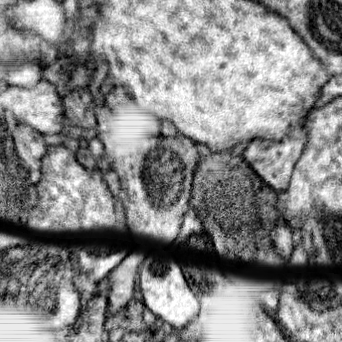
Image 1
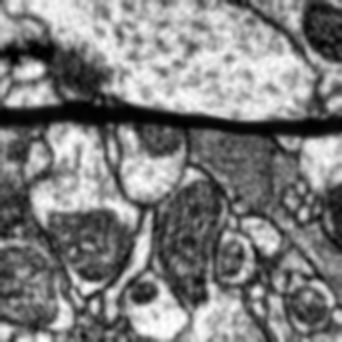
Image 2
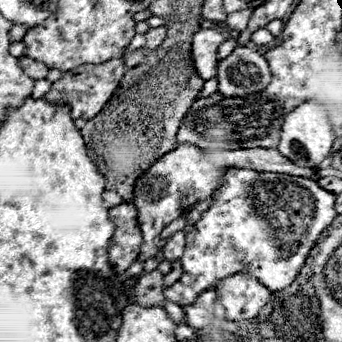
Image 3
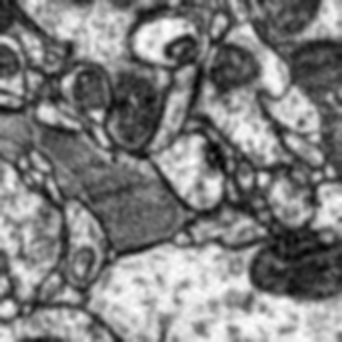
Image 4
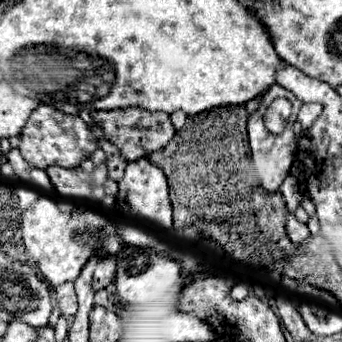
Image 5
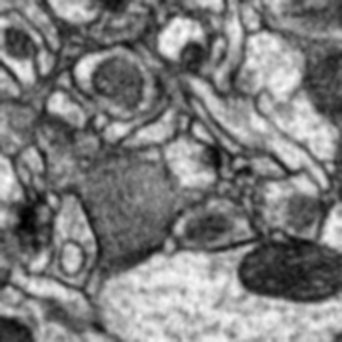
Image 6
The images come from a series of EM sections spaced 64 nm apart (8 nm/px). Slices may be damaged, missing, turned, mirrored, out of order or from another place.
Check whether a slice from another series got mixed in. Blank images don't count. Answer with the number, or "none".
none

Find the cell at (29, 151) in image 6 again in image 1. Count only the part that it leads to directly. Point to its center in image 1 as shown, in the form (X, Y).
(281, 235)

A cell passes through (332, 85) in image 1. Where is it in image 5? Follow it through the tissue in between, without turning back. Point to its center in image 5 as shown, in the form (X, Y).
(310, 113)

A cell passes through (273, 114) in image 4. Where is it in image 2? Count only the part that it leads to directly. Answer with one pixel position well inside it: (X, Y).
(38, 158)

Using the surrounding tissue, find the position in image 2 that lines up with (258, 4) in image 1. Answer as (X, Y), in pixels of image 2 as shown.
(256, 11)

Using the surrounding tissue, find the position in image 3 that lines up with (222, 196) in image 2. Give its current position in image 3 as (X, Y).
(196, 102)

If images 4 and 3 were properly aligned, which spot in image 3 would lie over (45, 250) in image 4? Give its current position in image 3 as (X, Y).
(71, 51)

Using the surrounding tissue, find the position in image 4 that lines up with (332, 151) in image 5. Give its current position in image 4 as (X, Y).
(27, 247)

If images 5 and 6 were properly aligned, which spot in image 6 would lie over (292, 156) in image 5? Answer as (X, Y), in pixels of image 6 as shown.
(50, 225)

